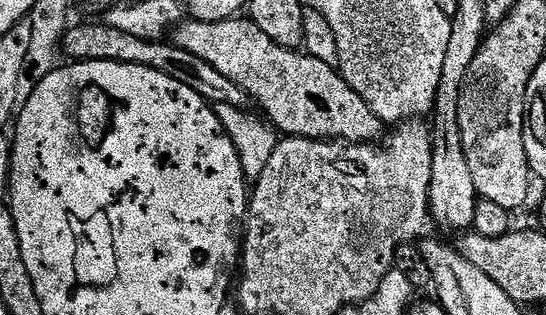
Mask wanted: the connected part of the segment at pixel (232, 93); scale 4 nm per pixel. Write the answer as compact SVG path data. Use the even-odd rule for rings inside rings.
M105 23L76 25L67 28L61 41L62 53L65 56L70 56L67 58L71 62L123 61L129 65L143 65L152 71L160 71L164 75L168 75L168 79L176 79L176 83L184 83L184 87L192 87L192 91L196 91L196 95L200 95L204 100L213 103L215 106L236 105L246 107L251 104L248 94L240 87L236 87L236 83L232 83L232 79L220 75L220 71L216 71L216 67L204 63L204 59L189 54L179 45L169 43L164 39L146 40L137 38L125 31L118 31L115 27L110 27Z

